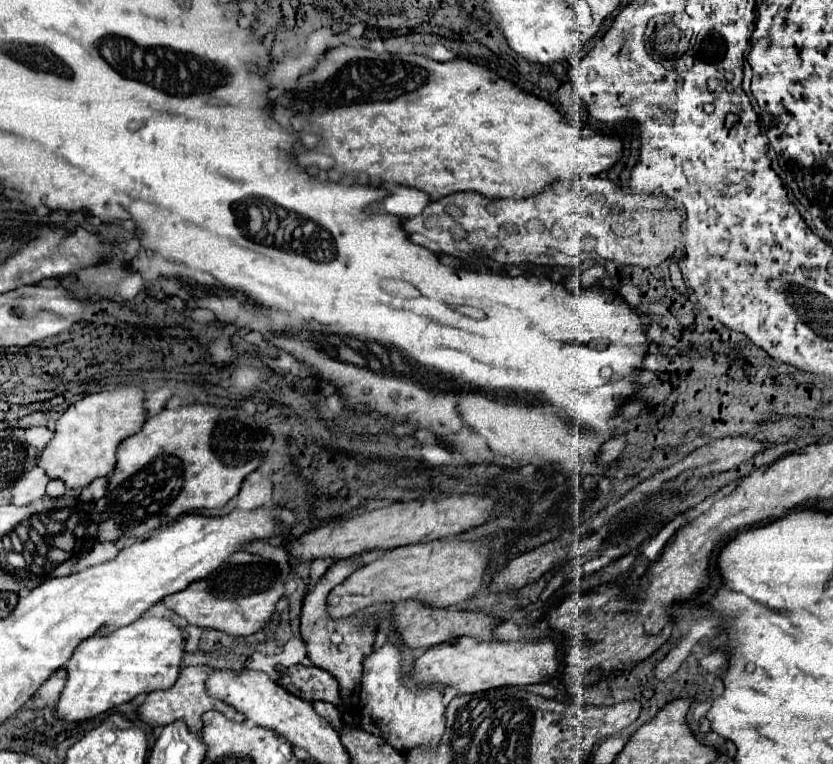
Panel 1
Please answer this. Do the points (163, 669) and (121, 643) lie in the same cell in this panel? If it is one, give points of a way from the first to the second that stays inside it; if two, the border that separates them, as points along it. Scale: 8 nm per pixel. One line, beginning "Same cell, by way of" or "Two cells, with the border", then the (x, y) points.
Same cell, by way of (161, 669)

